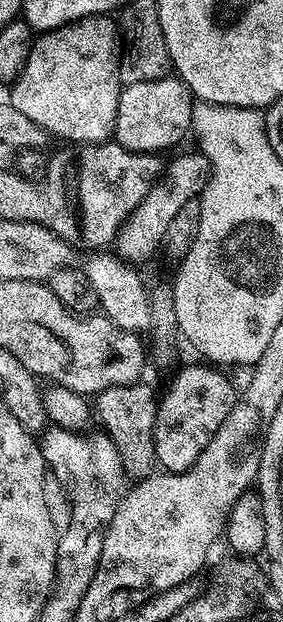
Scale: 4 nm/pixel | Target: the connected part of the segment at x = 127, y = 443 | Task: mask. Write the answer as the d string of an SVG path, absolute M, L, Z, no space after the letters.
M144 381L107 387L94 399L94 415L102 426L103 434L114 445L120 464L129 480L139 481L148 478L157 470L156 450L154 449L154 421L156 420L157 392L152 392Z

